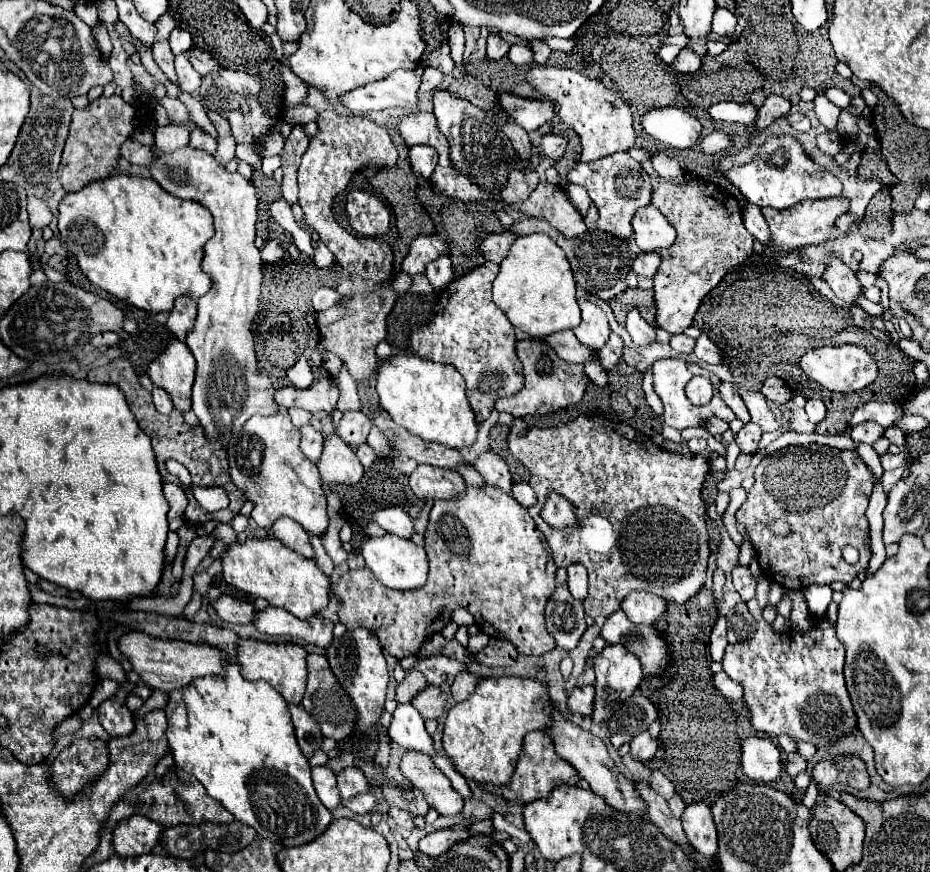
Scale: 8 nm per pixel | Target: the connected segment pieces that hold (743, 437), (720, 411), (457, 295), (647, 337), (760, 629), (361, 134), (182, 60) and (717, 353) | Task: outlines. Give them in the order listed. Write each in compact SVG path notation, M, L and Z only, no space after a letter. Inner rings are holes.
M747 423L739 433L737 433L737 445L741 447L743 453L755 453L761 441L763 429L757 423Z
M659 359L653 363L653 387L655 387L655 393L659 395L659 399L663 401L663 407L665 407L665 413L663 413L663 419L667 425L675 427L677 431L683 431L683 429L689 429L689 427L699 427L699 421L701 419L707 419L707 417L719 417L723 421L733 421L735 419L735 413L723 403L723 399L719 397L719 385L721 385L721 379L717 375L713 375L711 371L707 369L701 369L699 365L695 363L687 363L683 359ZM695 375L703 375L703 377L709 377L711 383L713 383L713 399L703 405L703 407L695 407L687 397L685 397L685 385L689 383L691 377Z
M487 261L461 279L451 281L439 295L439 309L433 321L411 333L413 353L431 361L449 363L463 375L467 399L477 423L490 416L497 397L511 395L523 387L523 373L515 355L515 331L507 315L491 299L491 285L497 271L499 265Z
M639 311L627 313L627 331L635 345L649 345L655 341L655 327L647 323Z
M763 573L757 578L757 595L747 601L747 607L757 621L757 631L751 639L725 649L725 657L721 661L723 671L743 685L743 699L751 711L751 723L757 731L775 737L787 733L795 741L809 741L815 747L831 745L837 737L857 727L843 681L843 645L835 637L835 629L827 619L819 619L819 625L807 633L787 631L783 637L775 633L761 617L769 599L770 581Z
M323 111L317 117L317 125L319 135L309 139L309 147L299 165L299 205L305 213L305 221L319 233L325 247L341 265L337 291L343 295L341 303L347 305L347 315L323 329L321 345L345 361L355 381L363 383L365 379L375 377L375 347L385 339L385 319L391 313L397 297L393 291L383 291L383 287L391 281L393 253L389 245L379 243L381 239L355 237L343 229L335 219L333 205L335 199L347 189L353 175L371 161L383 161L385 167L393 167L397 161L397 149L391 143L389 133L367 117L349 117L337 115L335 111Z
M185 51L175 57L175 71L179 77L181 91L195 91L201 87L201 75L191 65L191 51Z
M701 333L701 337L697 339L695 355L697 355L699 361L703 361L703 363L707 363L707 365L719 365L719 363L723 361L721 349L719 349L705 333Z

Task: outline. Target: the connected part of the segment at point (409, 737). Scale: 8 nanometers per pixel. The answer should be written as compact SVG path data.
M411 703L397 705L387 733L389 733L389 737L391 737L393 743L399 743L405 749L415 749L415 751L421 751L421 753L429 755L433 759L433 763L449 777L449 781L453 783L455 791L459 791L459 795L463 799L471 797L471 789L469 789L467 781L459 773L455 773L455 769L451 767L451 761L447 757L443 757L443 755L439 755L435 751L433 739L425 731L423 717L419 715L419 711Z

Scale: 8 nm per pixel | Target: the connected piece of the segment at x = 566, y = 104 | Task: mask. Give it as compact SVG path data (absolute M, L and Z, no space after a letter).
M533 65L527 71L527 81L535 87L543 99L551 103L559 103L559 116L578 135L581 141L581 162L597 161L615 151L627 151L635 145L635 131L631 125L631 109L629 105L609 91L601 81L589 79L573 69L557 69L557 67L539 67Z

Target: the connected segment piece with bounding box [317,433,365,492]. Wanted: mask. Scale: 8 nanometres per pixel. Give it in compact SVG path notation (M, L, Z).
M333 433L327 441L325 441L325 449L321 459L317 461L317 467L321 471L322 489L335 483L343 483L343 485L355 485L361 481L363 477L363 465L359 463L357 455L351 451L349 445L345 445L337 433Z

